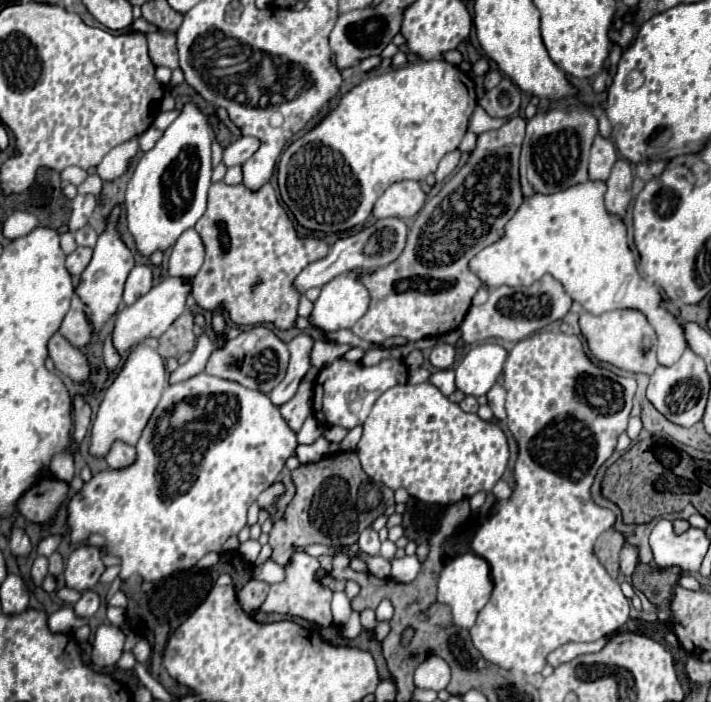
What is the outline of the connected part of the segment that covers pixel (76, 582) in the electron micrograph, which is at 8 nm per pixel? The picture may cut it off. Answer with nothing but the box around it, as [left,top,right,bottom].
[65,545,105,591]

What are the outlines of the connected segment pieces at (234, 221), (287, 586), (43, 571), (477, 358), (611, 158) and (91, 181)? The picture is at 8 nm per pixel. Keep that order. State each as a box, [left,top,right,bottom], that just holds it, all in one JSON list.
[[193,181,329,331],[261,553,333,627],[31,555,47,587],[455,343,507,397],[589,135,617,181],[79,175,101,199]]

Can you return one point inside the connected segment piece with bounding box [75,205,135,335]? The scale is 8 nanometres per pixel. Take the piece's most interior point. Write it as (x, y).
(101, 286)

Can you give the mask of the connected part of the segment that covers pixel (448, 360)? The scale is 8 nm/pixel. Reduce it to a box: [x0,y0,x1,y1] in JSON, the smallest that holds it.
[431,345,455,369]

